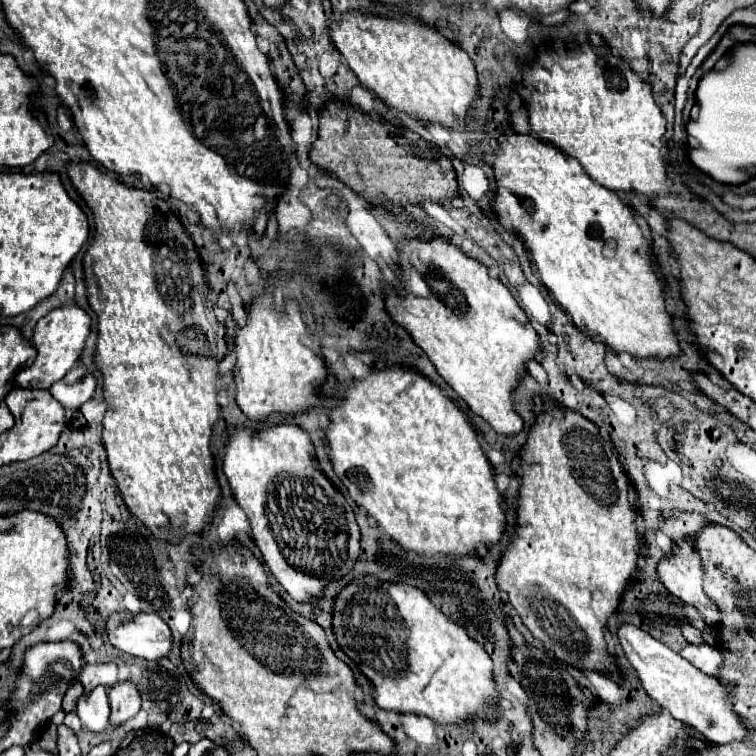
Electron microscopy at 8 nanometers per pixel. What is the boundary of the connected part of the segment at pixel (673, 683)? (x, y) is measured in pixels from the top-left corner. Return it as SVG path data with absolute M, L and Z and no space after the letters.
M634 624L618 626L618 640L646 694L658 706L668 710L676 720L692 726L714 744L728 744L746 736L746 728L734 714L732 698L722 690L718 678L694 670L694 666L690 666L690 662L686 662L680 654L672 652L668 646L664 646Z

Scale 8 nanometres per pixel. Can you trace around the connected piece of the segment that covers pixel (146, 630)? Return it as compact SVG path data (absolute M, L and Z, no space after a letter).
M112 612L106 622L106 634L114 648L146 660L170 656L172 650L170 628L158 614Z

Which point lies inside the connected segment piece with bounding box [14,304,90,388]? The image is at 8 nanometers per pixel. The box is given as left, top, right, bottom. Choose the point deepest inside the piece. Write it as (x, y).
(59, 337)

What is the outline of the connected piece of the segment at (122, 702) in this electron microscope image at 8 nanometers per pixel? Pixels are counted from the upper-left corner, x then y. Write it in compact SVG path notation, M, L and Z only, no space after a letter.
M122 682L112 686L112 694L108 692L110 700L110 724L118 726L130 720L140 710L140 694L132 682Z

